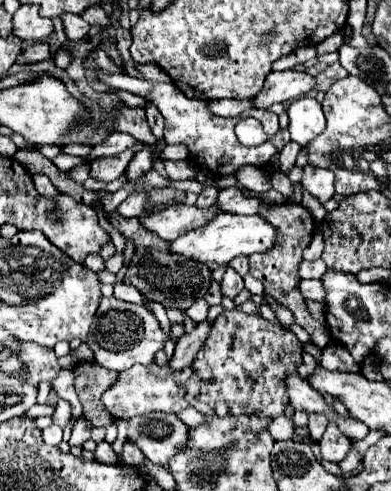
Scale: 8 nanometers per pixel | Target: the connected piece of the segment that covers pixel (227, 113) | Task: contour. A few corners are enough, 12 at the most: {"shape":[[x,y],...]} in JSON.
{"shape":[[211,100],[211,113],[221,117],[240,116],[254,107],[252,100]]}

